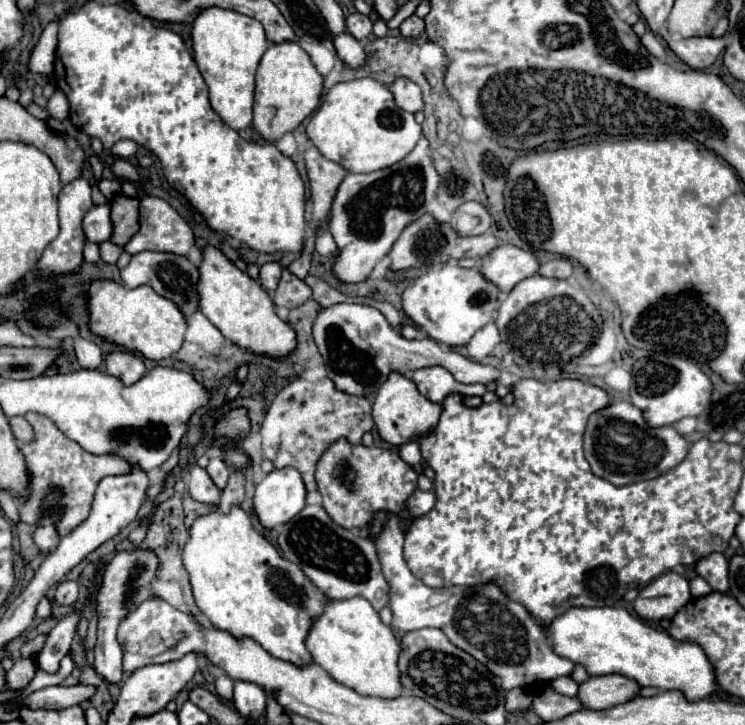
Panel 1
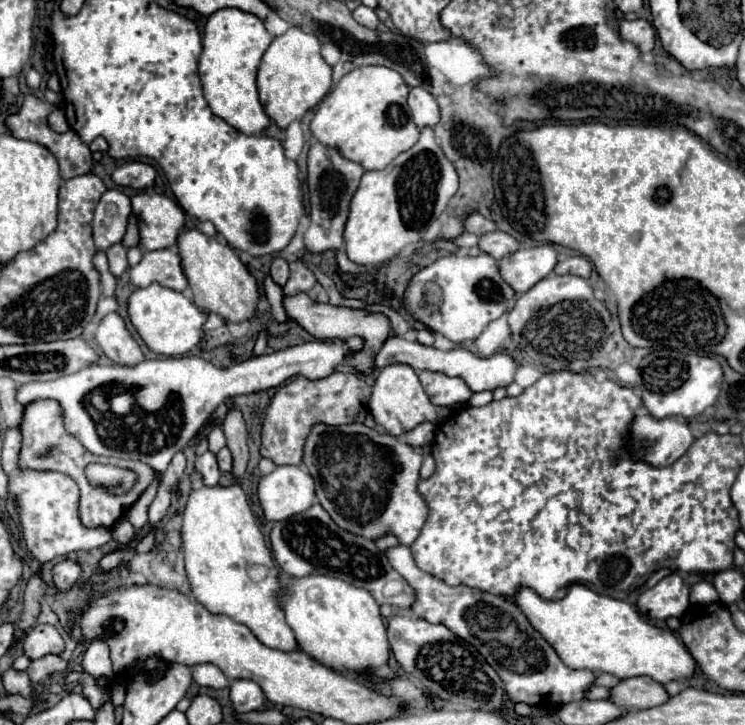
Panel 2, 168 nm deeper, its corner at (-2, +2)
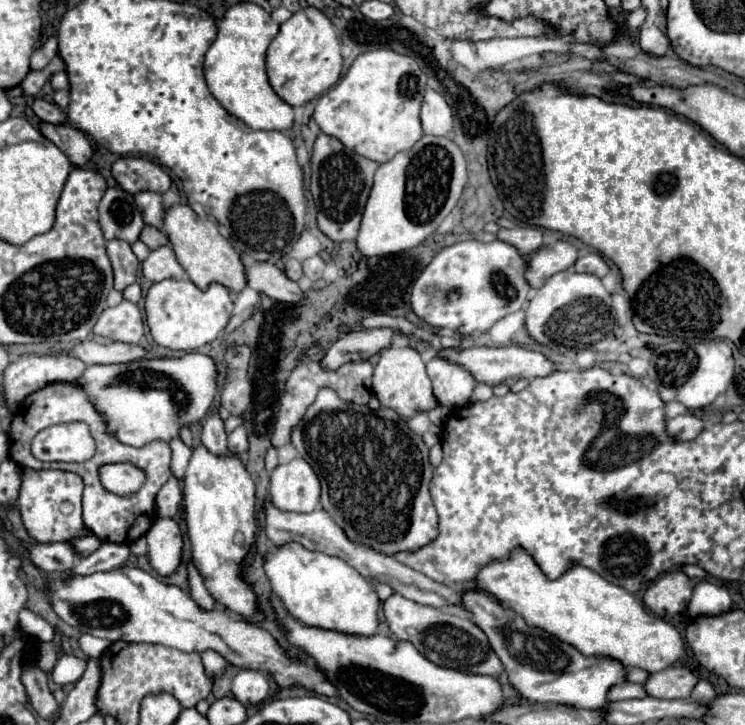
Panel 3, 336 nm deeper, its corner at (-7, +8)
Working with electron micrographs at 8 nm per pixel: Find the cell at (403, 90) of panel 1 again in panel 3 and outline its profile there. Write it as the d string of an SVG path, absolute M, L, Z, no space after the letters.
M426 91L422 103L422 129L426 135L450 135L452 133L452 111L444 97L436 91Z

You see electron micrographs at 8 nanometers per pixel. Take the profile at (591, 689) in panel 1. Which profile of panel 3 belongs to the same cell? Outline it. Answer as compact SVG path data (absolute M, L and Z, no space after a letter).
M668 667L650 675L646 681L648 695L658 699L688 699L700 679L686 667Z

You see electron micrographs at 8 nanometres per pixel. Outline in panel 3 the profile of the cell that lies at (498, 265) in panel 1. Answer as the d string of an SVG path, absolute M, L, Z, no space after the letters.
M556 241L554 245L544 245L540 247L540 251L536 251L536 255L528 257L526 279L534 289L538 289L554 273L560 273L572 267L576 259L578 259L578 249L572 243Z

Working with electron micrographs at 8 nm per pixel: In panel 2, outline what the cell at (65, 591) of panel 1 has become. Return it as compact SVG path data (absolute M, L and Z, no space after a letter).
M63 561L63 563L55 565L53 581L55 581L57 591L61 591L61 593L69 591L79 581L79 575L81 575L81 569L75 561Z

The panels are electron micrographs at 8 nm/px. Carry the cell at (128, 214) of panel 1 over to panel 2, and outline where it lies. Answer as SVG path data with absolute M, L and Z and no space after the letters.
M131 215L129 217L129 225L127 225L127 233L125 233L125 237L123 237L123 241L121 241L127 249L129 247L135 247L135 245L139 245L139 229L137 229L137 219L135 219L135 215Z

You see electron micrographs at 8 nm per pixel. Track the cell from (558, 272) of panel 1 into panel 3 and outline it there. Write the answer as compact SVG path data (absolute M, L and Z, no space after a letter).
M598 253L582 255L582 257L576 261L574 269L576 269L578 273L592 273L592 275L596 275L596 277L604 277L604 275L610 271L608 263L606 263L604 257L598 255Z

